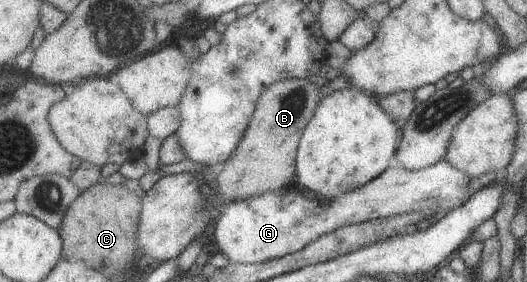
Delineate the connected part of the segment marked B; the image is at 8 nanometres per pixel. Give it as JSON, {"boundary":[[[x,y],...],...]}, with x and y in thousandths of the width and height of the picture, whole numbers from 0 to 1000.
{"boundary":[[[579,273],[573,280],[548,280],[516,298],[491,351],[488,390],[482,397],[472,454],[457,493],[448,543],[433,571],[412,599],[410,667],[404,670],[408,699],[421,720],[436,720],[438,709],[454,713],[472,706],[505,684],[507,677],[541,674],[554,649],[556,624],[564,610],[565,525],[579,457],[598,411],[602,379],[609,369],[617,312],[600,305]]]}

